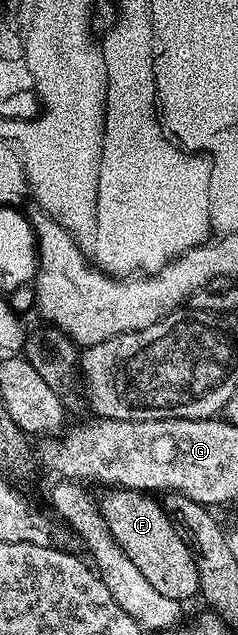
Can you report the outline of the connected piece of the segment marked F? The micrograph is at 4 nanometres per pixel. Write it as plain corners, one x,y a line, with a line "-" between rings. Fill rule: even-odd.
113,487
109,494
100,502
101,514
105,517
107,527
127,551
127,555
143,571
144,577
167,599
175,599
182,603
188,603
192,597
198,596
201,588
199,581
199,567
195,567
193,552
187,547
187,543
179,535
179,531
173,525
169,513
156,496
139,489
122,489

